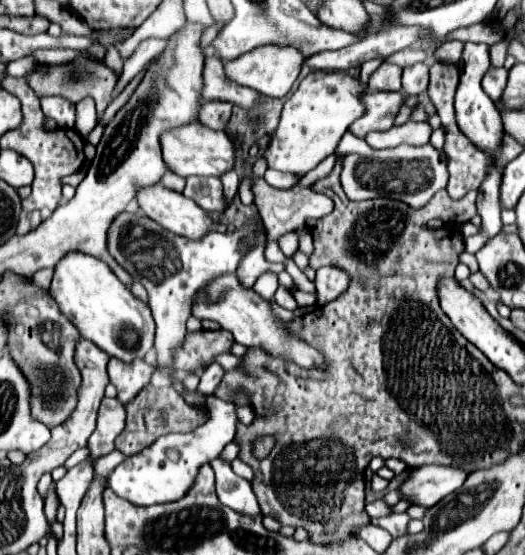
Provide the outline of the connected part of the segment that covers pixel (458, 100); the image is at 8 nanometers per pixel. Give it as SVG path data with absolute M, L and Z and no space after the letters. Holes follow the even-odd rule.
M467 42L463 56L459 60L459 86L457 86L457 94L454 98L454 108L457 124L469 138L473 140L473 144L477 144L477 148L481 148L483 152L497 152L497 148L501 148L501 140L505 136L501 118L497 118L493 100L487 96L487 92L481 88L481 76L485 74L485 70L489 68L489 46L487 44L473 44ZM491 124L491 126L487 126Z

